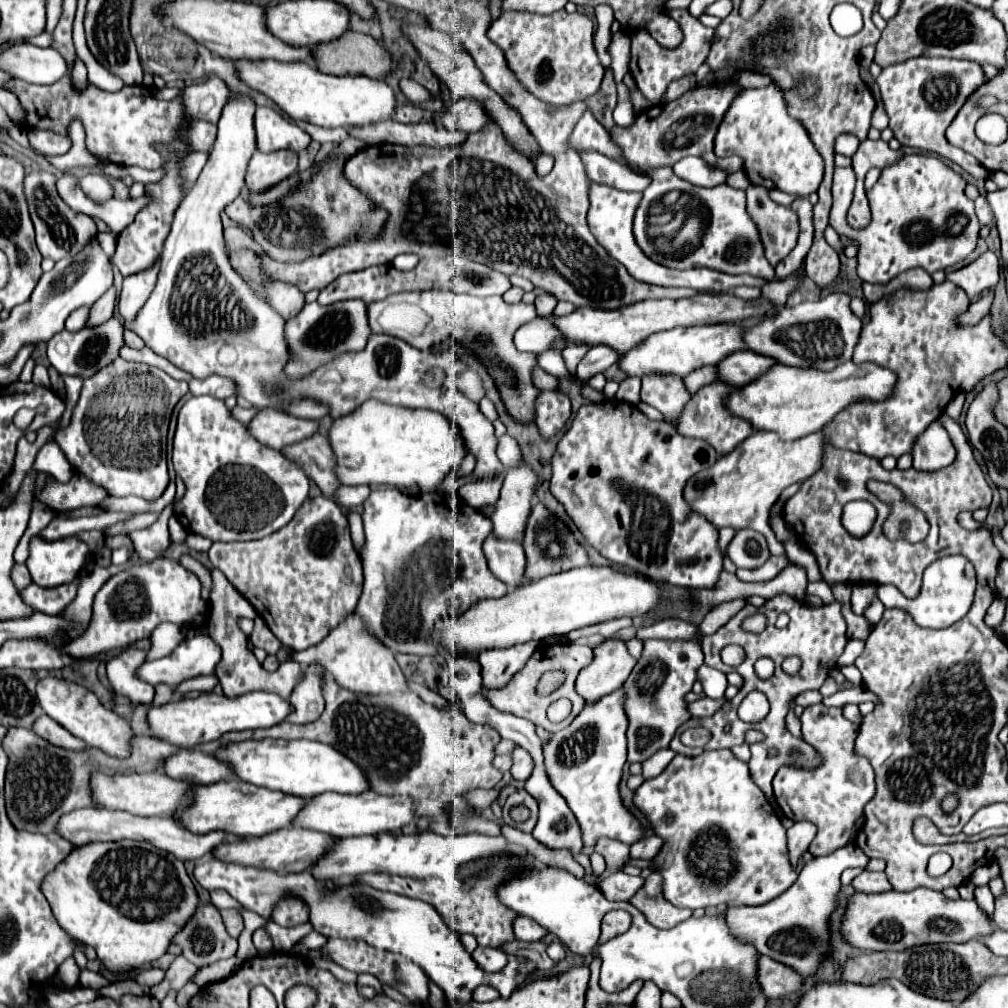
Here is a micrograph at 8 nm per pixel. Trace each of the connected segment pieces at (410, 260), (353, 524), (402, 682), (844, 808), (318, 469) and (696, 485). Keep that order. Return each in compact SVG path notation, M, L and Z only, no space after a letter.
M400 254L394 258L392 266L398 270L412 270L418 264L418 256L416 254Z
M348 514L348 522L350 522L350 532L352 532L352 542L354 542L354 548L356 552L360 554L362 552L362 542L364 542L364 530L362 530L362 518L360 514Z
M350 614L336 630L332 630L324 638L324 642L302 652L288 652L280 648L276 652L276 658L280 662L296 660L300 662L302 668L306 668L306 664L320 662L334 676L338 686L356 694L402 694L408 690L408 682L398 662L394 660L394 654L386 646L382 646L378 640L374 640L374 636L370 636L370 632L364 628L360 618L354 614Z
M822 702L812 704L804 710L800 722L802 738L814 746L820 764L816 768L782 766L776 772L772 786L778 806L790 820L808 820L818 828L808 852L812 856L824 856L852 842L858 830L856 822L862 818L864 806L876 794L876 778L870 762L854 756L856 726L844 718L842 708L828 708Z
M314 434L310 440L302 440L282 450L290 460L300 462L308 476L320 486L322 494L336 500L336 490L342 486L336 470L336 458L330 442L324 434Z
M756 430L738 448L726 456L720 456L710 470L702 470L686 484L686 500L698 512L702 512L716 528L732 526L734 530L752 528L764 534L770 554L784 556L784 546L774 538L770 530L770 510L778 502L784 488L796 482L804 482L822 468L826 452L826 434L820 430L806 438L784 442L776 434Z

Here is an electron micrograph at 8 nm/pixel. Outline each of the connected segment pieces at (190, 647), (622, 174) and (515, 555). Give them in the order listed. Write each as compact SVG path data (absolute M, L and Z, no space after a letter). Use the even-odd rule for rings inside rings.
M192 636L176 646L176 650L164 658L144 662L138 666L136 674L142 682L152 686L168 684L176 688L184 680L196 676L214 674L220 662L220 646L210 636Z
M582 152L580 158L586 162L588 174L594 182L598 184L606 184L618 190L630 190L630 192L642 192L644 190L644 180L634 176L632 170L628 170L626 166L620 166L618 162L600 156L598 152L590 154L590 152Z
M492 534L484 542L484 554L488 558L490 570L504 582L508 588L518 588L526 584L526 554L520 542L496 540Z

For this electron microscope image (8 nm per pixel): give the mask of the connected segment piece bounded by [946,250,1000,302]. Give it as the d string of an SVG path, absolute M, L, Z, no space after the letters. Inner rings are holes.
M984 252L978 260L974 260L972 264L960 268L960 270L950 270L946 274L946 280L954 282L956 286L960 286L968 298L972 302L978 300L978 296L996 286L998 284L998 278L1000 278L1000 260L994 252Z

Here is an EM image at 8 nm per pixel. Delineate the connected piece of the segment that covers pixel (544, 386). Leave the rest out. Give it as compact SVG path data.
M536 368L534 370L534 386L540 388L540 390L558 390L560 382L558 382L556 376L544 372L542 368Z

